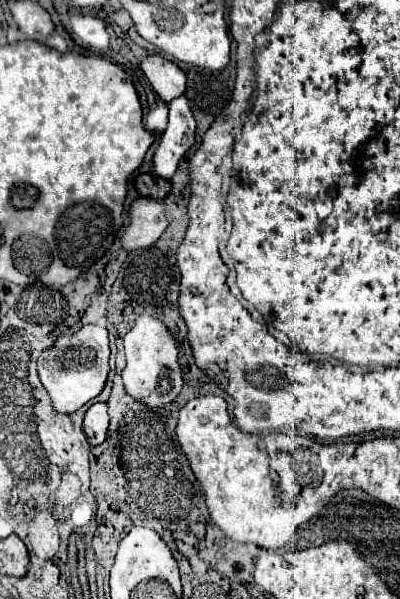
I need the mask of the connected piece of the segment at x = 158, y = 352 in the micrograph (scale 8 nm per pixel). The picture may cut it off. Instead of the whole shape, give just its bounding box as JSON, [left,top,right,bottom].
[121,316,183,408]

